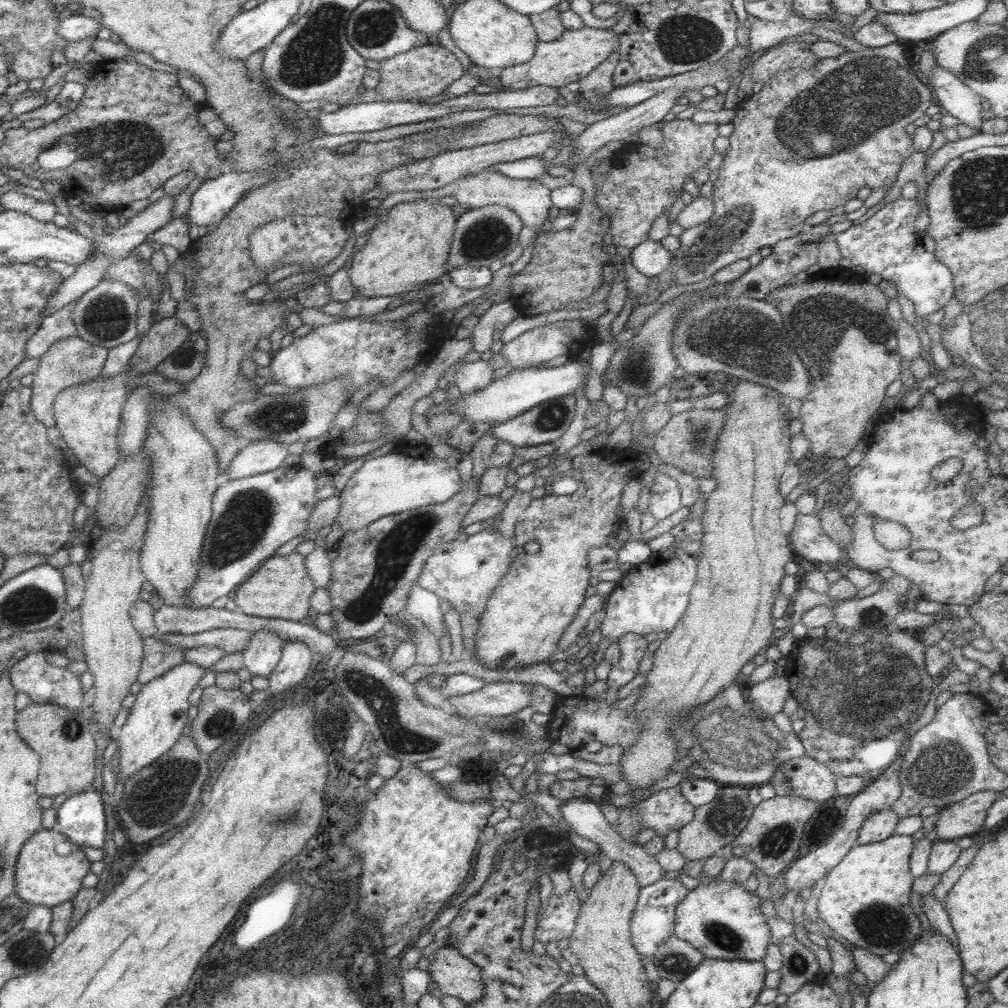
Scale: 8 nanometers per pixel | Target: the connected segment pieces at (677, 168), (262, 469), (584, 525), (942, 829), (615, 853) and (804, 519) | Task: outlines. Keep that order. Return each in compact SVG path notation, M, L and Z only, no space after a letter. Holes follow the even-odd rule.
M673 119L661 128L663 146L652 148L641 143L639 148L628 148L624 152L622 168L611 167L606 174L593 174L595 180L594 202L611 220L610 234L616 247L636 248L648 240L649 232L656 218L670 212L674 202L682 200L680 192L686 178L707 164L715 154L714 139L718 124L697 124L691 119Z
M257 440L248 443L236 456L228 467L228 474L224 475L228 481L268 473L280 468L288 456L288 443L275 440Z
M631 447L620 449L620 450L601 450L598 452L591 452L586 455L578 455L573 458L576 466L580 466L583 469L584 479L580 482L578 490L572 494L568 495L556 495L553 492L548 492L548 494L543 498L536 498L529 504L529 512L521 518L521 521L515 527L515 537L513 538L515 546L517 548L516 555L512 564L510 565L509 571L500 579L498 586L491 592L488 597L484 612L481 614L479 620L478 632L476 632L474 637L474 656L476 661L480 664L484 664L484 668L489 670L499 670L499 671L510 671L518 670L521 668L526 668L530 664L538 664L539 662L549 662L550 656L558 651L559 643L565 637L566 627L575 619L576 613L580 608L580 605L584 602L586 598L586 588L588 588L588 581L590 580L593 572L589 569L587 552L589 548L599 547L608 544L608 538L612 536L612 525L623 522L621 515L616 515L616 510L618 506L623 501L626 501L628 489L632 480L640 480L643 472L640 472L636 468L636 462L639 458L644 457L636 450ZM529 541L536 541L540 544L540 551L533 555L530 555L524 550L524 545Z
M980 791L941 808L935 826L937 839L956 841L982 830L988 810L999 796L996 791Z
M578 797L575 799L568 799L563 801L560 805L560 812L564 817L564 821L570 825L575 836L583 836L600 846L613 862L623 862L626 866L631 868L632 874L637 876L639 885L641 887L648 886L656 880L662 879L664 871L666 871L654 859L654 856L647 854L646 849L642 845L633 845L630 841L624 840L616 829L608 823L602 810L599 807L599 801L589 800L587 797Z
M796 515L794 528L788 537L796 554L816 563L836 566L846 552L821 527L819 515Z

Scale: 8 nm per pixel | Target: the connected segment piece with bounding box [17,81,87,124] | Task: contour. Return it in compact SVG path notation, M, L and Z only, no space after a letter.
M66 81L54 101L32 111L20 114L17 118L20 122L36 120L36 118L44 120L45 124L54 122L61 116L75 110L84 98L86 87L86 85L78 82Z

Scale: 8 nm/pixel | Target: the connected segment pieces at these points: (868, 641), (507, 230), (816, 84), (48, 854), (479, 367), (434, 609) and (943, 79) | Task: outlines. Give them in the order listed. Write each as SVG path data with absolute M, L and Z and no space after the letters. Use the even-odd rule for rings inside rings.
M847 628L843 630L840 639L824 637L797 641L791 652L784 656L787 660L784 676L790 682L790 691L799 703L796 713L799 719L806 723L805 728L798 734L807 751L806 756L829 766L837 778L842 775L860 775L870 780L877 778L904 756L912 736L934 720L936 698L943 693L937 687L938 679L927 674L926 647L914 631L908 630L875 632L862 628Z
M490 204L484 208L472 208L457 218L456 230L453 236L448 270L452 267L490 267L497 260L503 260L519 245L520 231L523 223L516 213L508 206Z
M901 41L891 42L880 48L846 51L835 57L821 58L811 66L811 69L786 69L770 77L758 93L753 93L749 98L740 100L735 109L736 116L731 120L734 130L730 136L727 136L730 146L719 167L718 178L713 183L715 212L704 224L684 229L684 234L680 237L682 246L671 255L671 259L674 259L672 275L674 275L673 280L676 281L675 284L702 282L714 277L718 270L722 270L731 263L750 258L753 254L760 252L761 248L772 248L774 244L786 240L786 238L792 238L795 225L805 223L812 214L820 210L832 211L835 208L844 207L849 200L857 198L858 191L864 186L872 191L885 186L890 187L897 179L902 163L917 151L913 145L912 135L906 133L904 128L917 118L924 116L928 107L933 104L933 100L934 94L928 88L927 81L921 79L917 70L908 63ZM700 242L702 242L702 254L700 254L700 274L698 274L696 260L698 260L698 252L700 252Z
M39 830L22 846L15 870L15 892L24 902L52 908L72 900L82 888L82 878L90 872L90 860L78 844L62 832Z
M475 357L472 362L457 370L454 383L462 395L467 395L488 386L493 381L494 371L488 361Z
M418 583L409 590L407 610L419 618L438 638L444 635L443 613L440 608L441 598L423 589Z
M937 64L928 83L932 84L938 102L947 114L958 118L962 124L982 132L982 97L976 94L967 84L958 80L949 70Z

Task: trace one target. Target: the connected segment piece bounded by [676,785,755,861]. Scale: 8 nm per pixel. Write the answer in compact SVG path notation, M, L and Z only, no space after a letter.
M728 785L721 788L712 802L696 807L694 819L678 832L680 835L676 849L685 856L686 861L710 858L742 833L755 809L748 798L748 791L748 788L740 785Z

